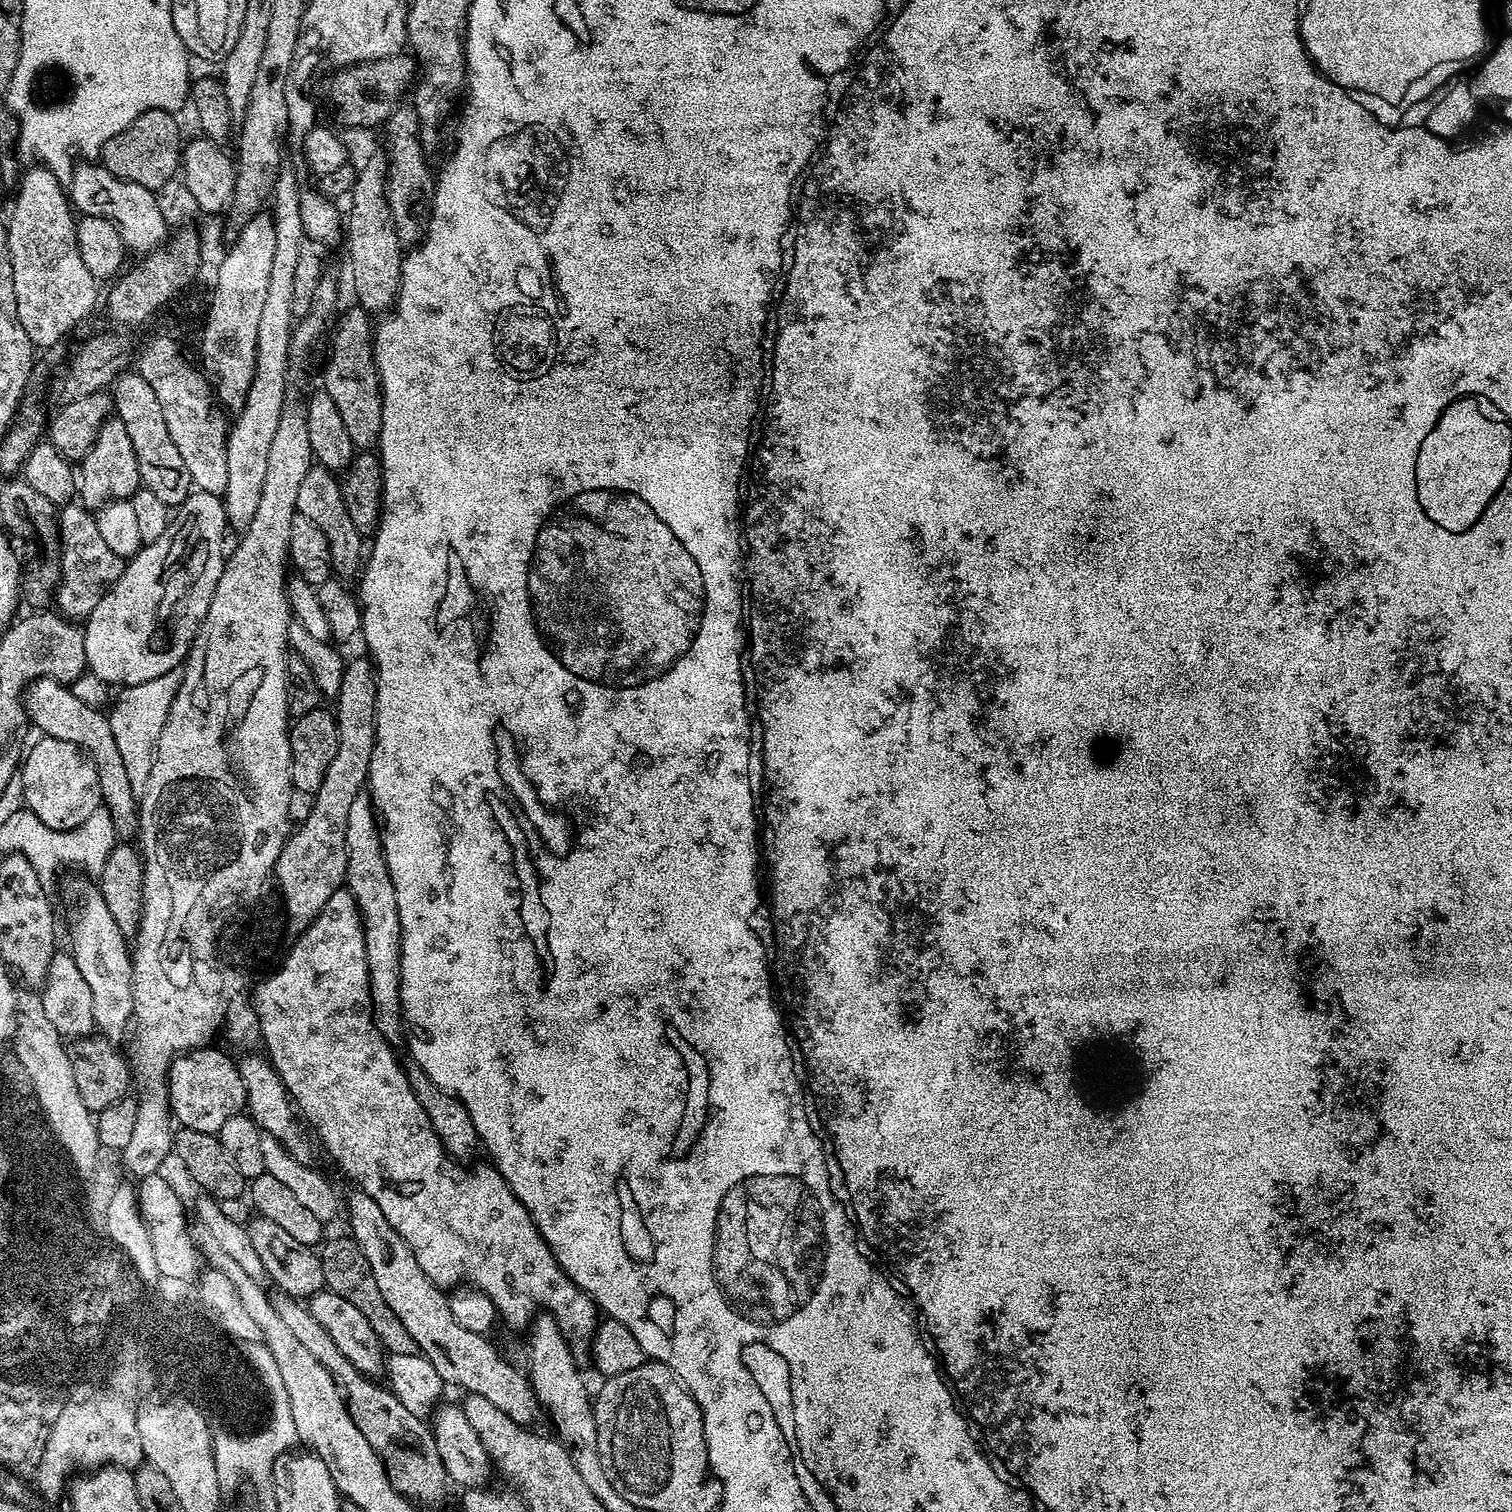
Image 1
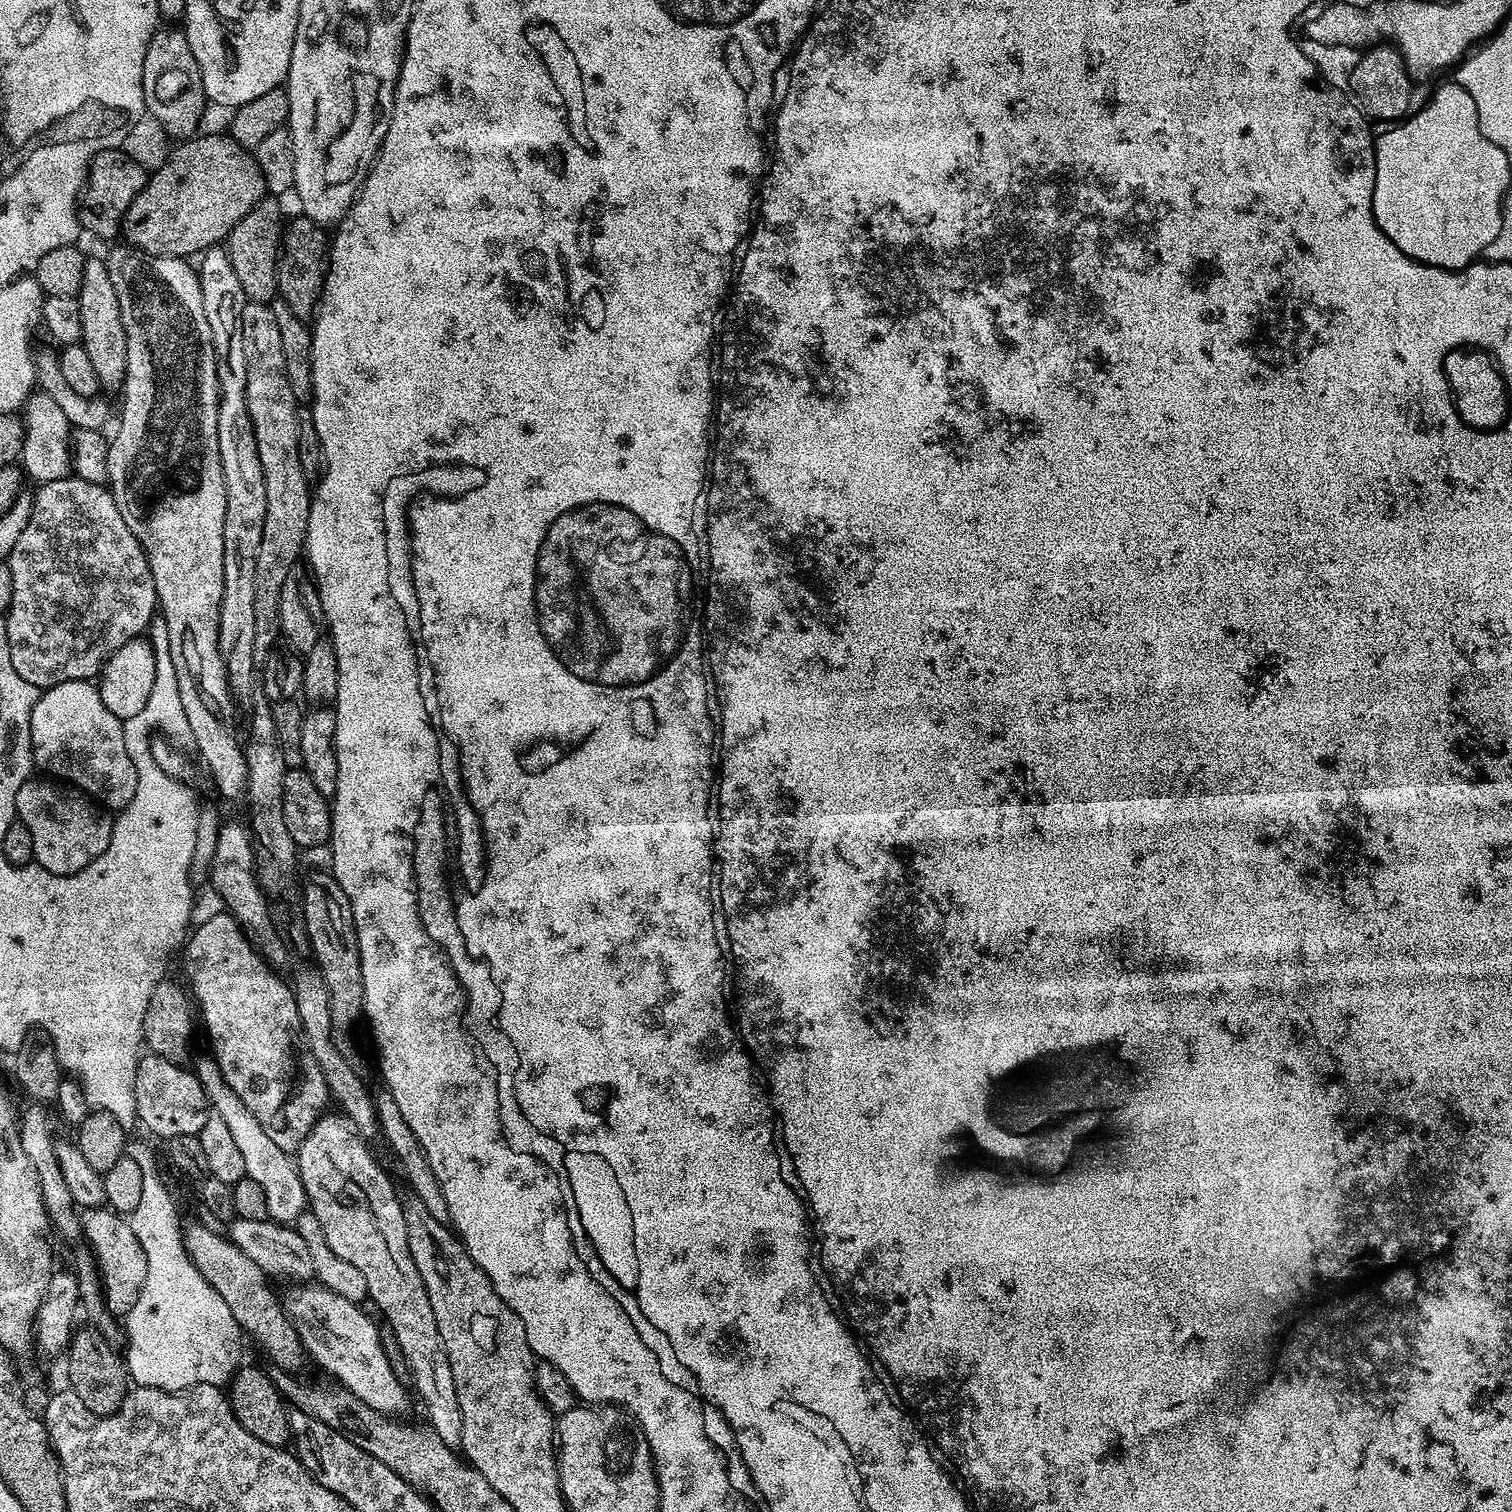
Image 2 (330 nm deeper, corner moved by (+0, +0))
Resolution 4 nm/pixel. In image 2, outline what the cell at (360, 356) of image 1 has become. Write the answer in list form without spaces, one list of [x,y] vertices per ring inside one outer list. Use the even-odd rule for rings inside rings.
[[[296,214],[292,221],[285,223],[282,228],[282,247],[280,259],[276,262],[276,286],[279,299],[286,302],[286,306],[302,321],[307,321],[313,315],[314,309],[320,303],[320,294],[324,291],[324,277],[326,275],[326,236],[325,229],[316,224],[311,218],[303,214]]]

